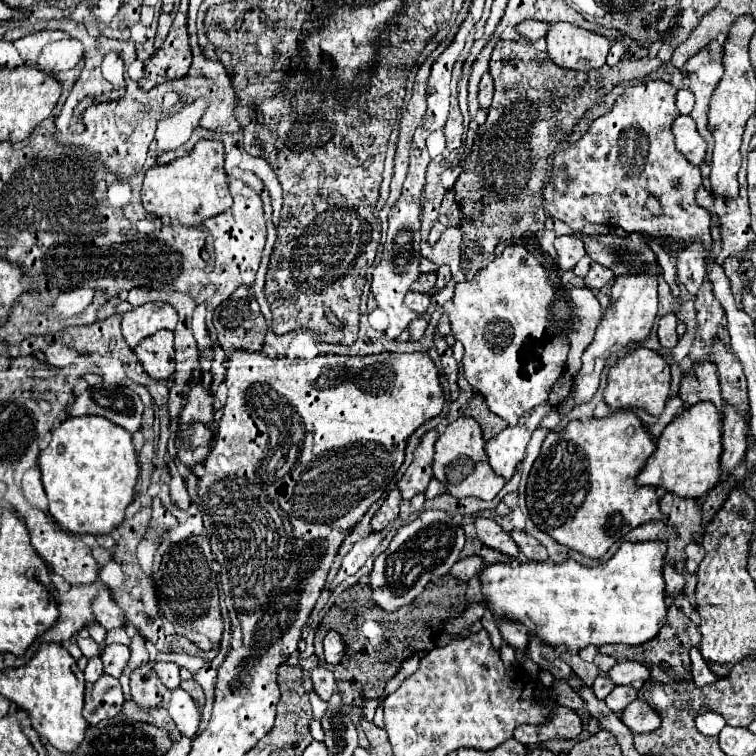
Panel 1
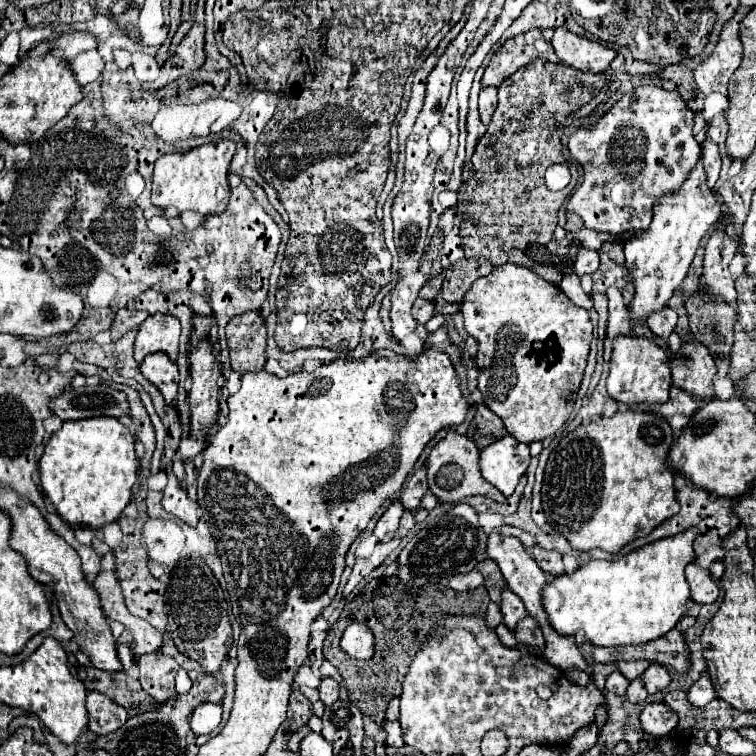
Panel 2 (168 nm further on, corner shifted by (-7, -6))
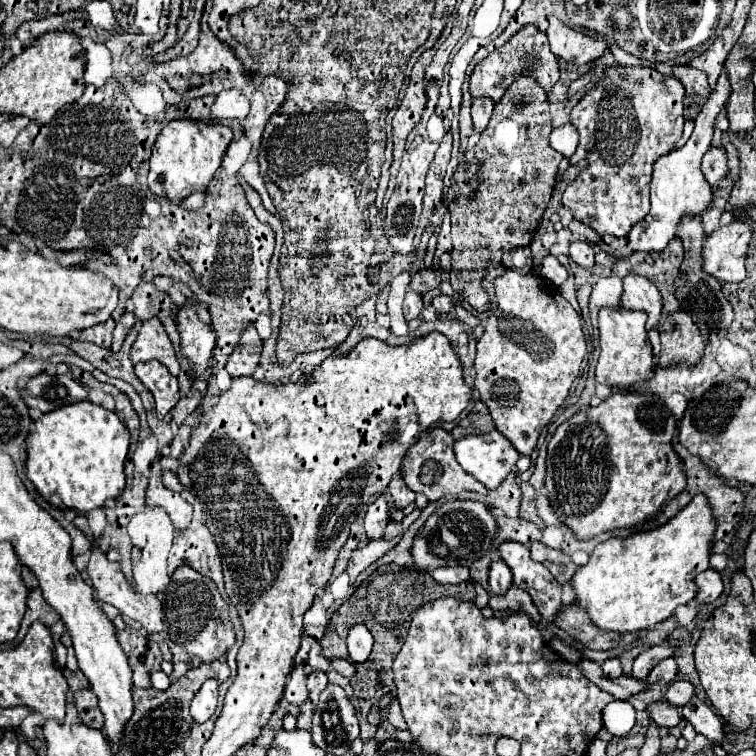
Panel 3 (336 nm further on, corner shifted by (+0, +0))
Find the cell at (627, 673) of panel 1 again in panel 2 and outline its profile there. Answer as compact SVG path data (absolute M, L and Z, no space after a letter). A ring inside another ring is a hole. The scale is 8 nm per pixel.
M651 664L639 678L643 680L643 686L645 686L645 690L649 694L655 694L655 692L663 690L669 684L669 680L671 680L667 668L659 666L659 664Z

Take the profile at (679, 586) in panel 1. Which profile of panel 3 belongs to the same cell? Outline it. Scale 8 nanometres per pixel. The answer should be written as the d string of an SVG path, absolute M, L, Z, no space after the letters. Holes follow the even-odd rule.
M712 568L706 570L706 572L702 572L702 574L698 574L696 582L698 582L698 588L700 588L698 590L698 596L696 596L698 602L714 602L724 592L722 578Z

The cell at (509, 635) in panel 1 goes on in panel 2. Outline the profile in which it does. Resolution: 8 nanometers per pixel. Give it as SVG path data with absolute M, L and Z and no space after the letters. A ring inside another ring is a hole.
M509 588L503 590L503 602L501 602L501 612L503 612L503 622L509 630L515 630L517 622L521 622L523 618L527 618L527 610L521 604L521 598L517 594L513 594Z

